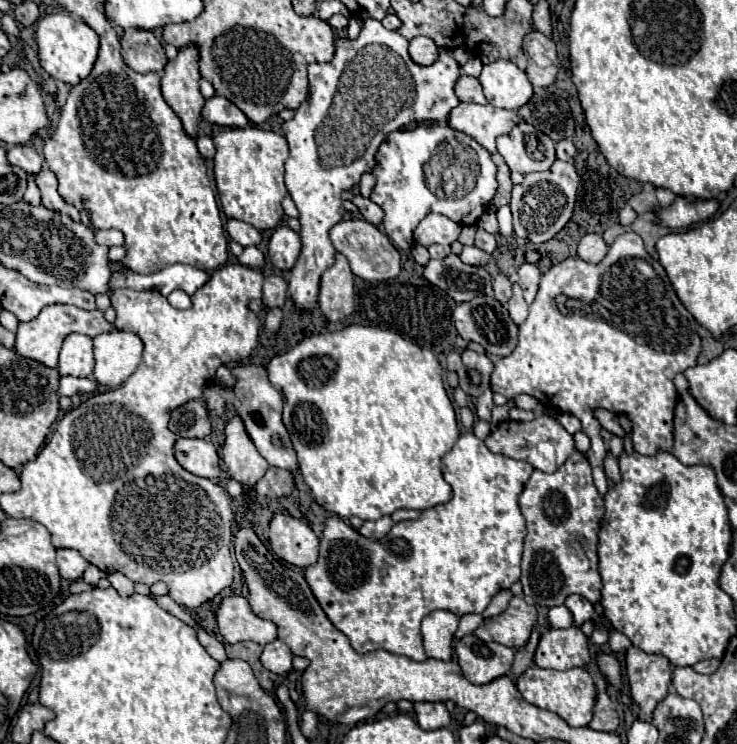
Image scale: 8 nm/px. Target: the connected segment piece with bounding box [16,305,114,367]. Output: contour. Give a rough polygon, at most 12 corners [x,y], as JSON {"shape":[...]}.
{"shape":[[48,305],[20,323],[16,351],[58,365],[70,333],[96,337],[114,329],[104,313]]}

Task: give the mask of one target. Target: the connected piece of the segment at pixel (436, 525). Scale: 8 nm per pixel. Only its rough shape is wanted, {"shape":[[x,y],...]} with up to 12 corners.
{"shape":[[472,431],[452,501],[380,541],[328,519],[316,601],[356,653],[426,661],[422,617],[520,579],[534,467]]}

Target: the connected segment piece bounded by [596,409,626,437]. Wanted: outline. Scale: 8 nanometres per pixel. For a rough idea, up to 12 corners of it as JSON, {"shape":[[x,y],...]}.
{"shape":[[596,409],[596,417],[604,429],[614,435],[626,437],[614,413]]}

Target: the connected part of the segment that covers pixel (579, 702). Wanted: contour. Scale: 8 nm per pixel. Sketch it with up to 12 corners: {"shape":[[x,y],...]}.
{"shape":[[528,667],[522,697],[570,727],[592,719],[594,683],[586,669]]}

